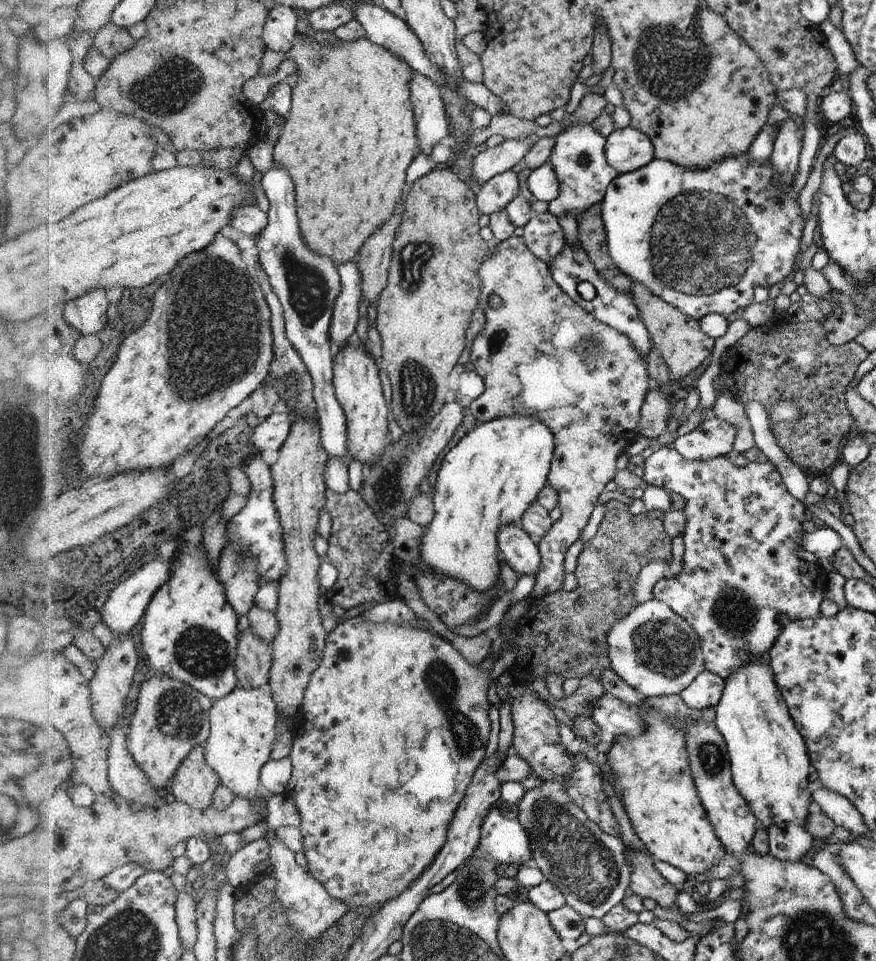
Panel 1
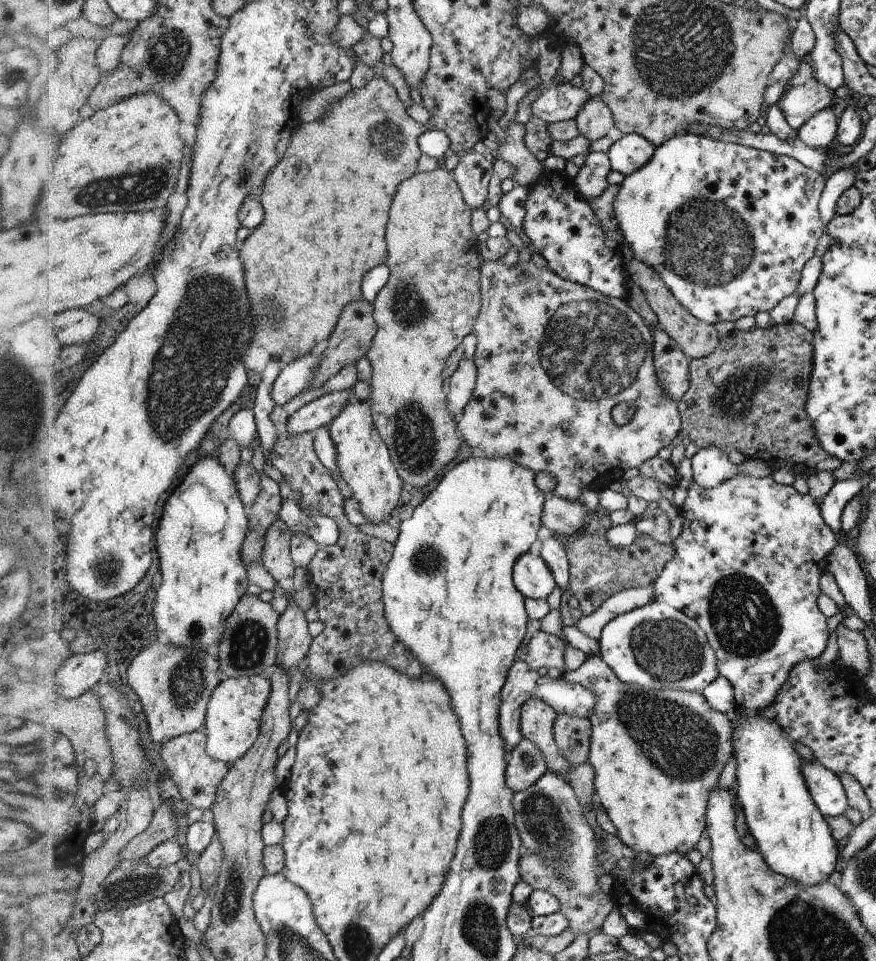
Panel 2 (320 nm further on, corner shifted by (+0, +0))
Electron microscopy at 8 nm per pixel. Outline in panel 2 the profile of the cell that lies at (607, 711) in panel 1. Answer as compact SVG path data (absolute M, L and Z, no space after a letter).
M517 660L510 674L506 686L500 695L500 706L498 707L498 729L500 735L506 741L506 749L509 753L518 746L522 740L522 705L527 699L539 697L552 705L558 714L571 714L577 717L586 717L592 714L595 705L595 696L581 684L567 681L560 677L553 679L548 675L541 677L526 661Z

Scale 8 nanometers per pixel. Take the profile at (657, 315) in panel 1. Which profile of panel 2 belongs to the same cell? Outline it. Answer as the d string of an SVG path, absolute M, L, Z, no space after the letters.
M626 241L621 243L623 244L621 252L623 253L623 263L627 276L644 291L648 304L656 313L658 326L664 329L668 336L672 337L672 340L675 340L676 346L682 349L690 360L711 355L719 344L718 331L714 325L698 320L687 308L684 308L672 294L671 289L666 286L662 277L653 268L646 266L645 262L638 260L632 247Z

